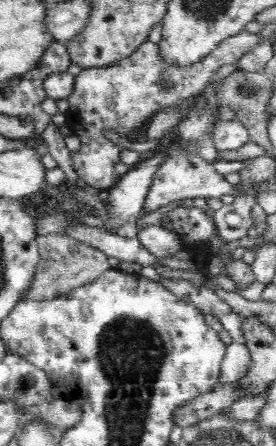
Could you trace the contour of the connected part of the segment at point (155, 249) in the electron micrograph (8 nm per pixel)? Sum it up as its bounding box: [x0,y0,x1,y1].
[137,224,182,259]

